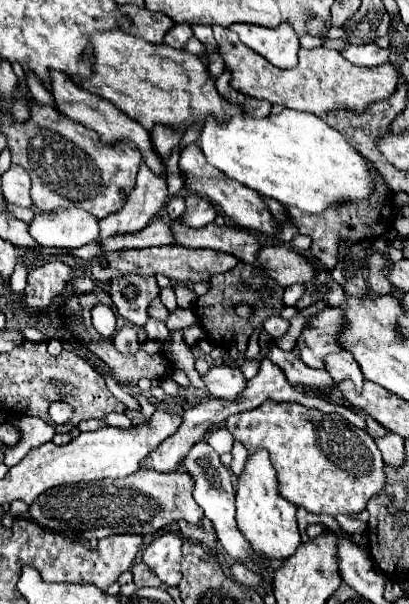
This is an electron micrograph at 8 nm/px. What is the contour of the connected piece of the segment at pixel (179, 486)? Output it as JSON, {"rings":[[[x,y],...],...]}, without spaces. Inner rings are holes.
{"rings":[[[141,469],[125,479],[53,487],[29,505],[29,515],[43,529],[63,533],[71,541],[81,543],[119,533],[151,535],[179,519],[185,519],[187,523],[199,523],[203,519],[201,507],[195,503],[191,489],[193,479],[183,471],[157,473],[153,469]]]}

